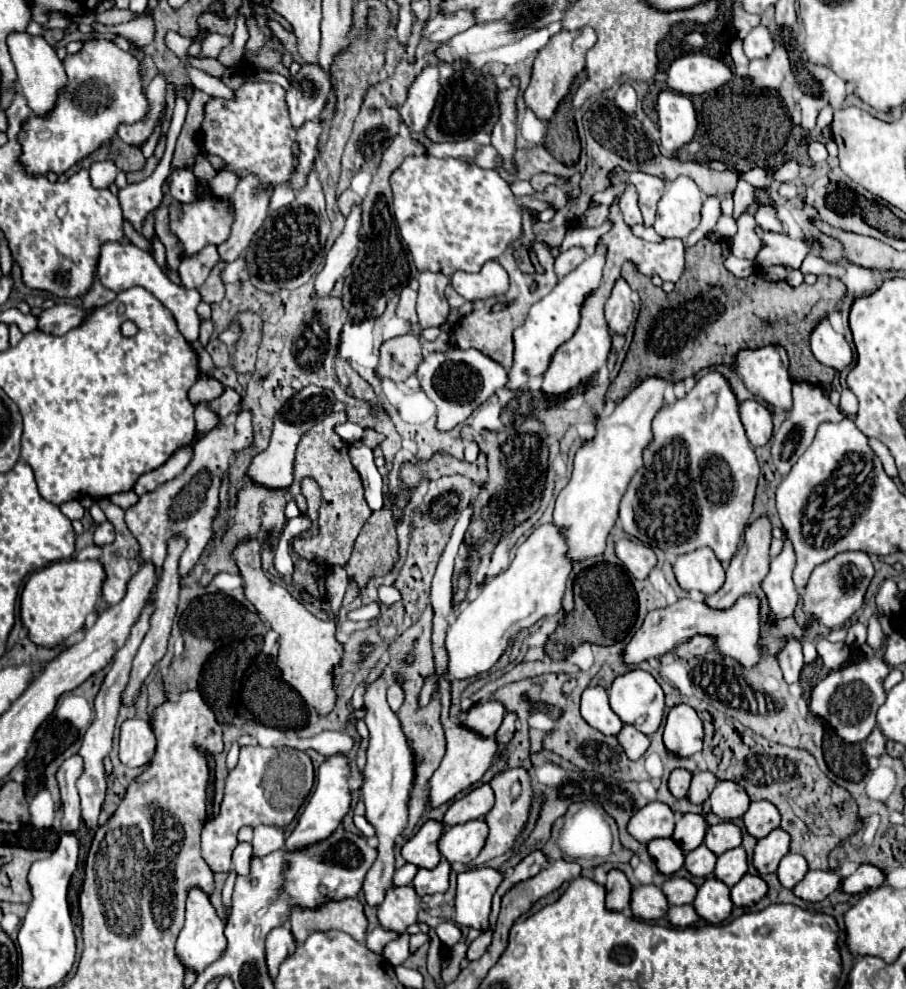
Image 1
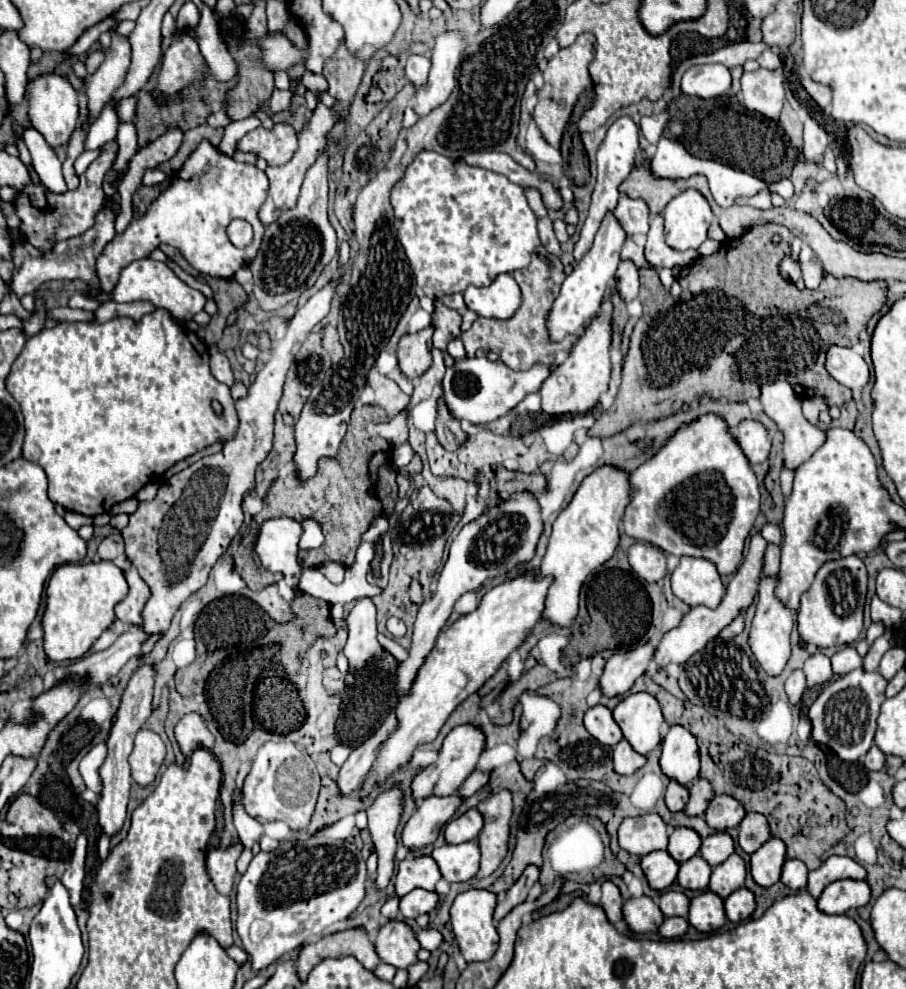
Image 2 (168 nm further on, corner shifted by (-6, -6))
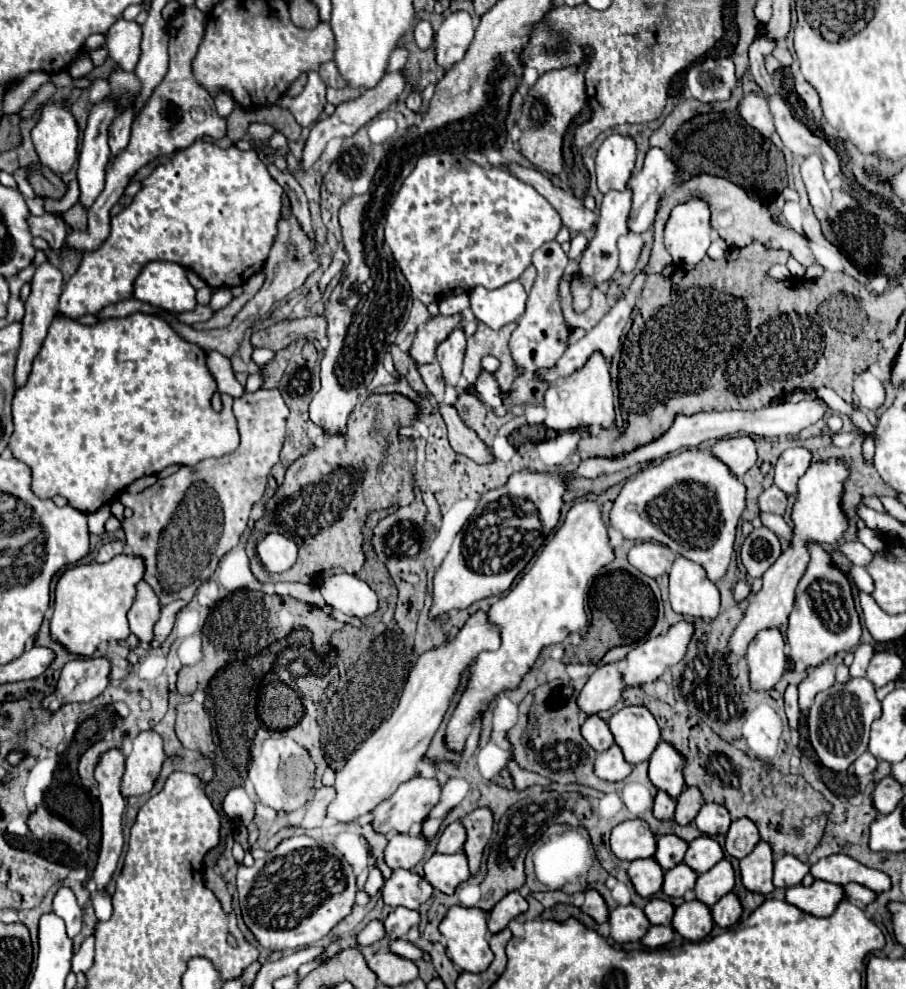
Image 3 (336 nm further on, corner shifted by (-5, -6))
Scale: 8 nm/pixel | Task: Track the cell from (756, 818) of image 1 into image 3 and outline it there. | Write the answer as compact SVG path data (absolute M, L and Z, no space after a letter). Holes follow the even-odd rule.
M736 819L726 833L726 853L736 859L744 859L758 841L760 835L750 819Z

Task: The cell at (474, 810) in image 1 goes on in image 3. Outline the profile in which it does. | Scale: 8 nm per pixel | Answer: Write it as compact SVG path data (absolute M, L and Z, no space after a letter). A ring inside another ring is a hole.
M452 823L444 829L440 841L438 841L438 847L436 847L436 853L442 853L442 855L452 855L452 853L458 853L462 851L464 847L464 827L460 827L460 823Z

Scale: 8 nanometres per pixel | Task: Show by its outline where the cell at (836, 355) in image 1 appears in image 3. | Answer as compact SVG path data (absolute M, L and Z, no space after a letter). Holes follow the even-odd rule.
M866 371L858 375L854 381L854 397L860 407L876 411L878 407L882 407L886 399L886 389L880 379L876 379L870 371Z

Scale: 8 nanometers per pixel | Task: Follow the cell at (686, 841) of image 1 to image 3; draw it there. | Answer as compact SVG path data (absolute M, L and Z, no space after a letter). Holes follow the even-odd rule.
M662 835L662 837L656 839L654 859L664 871L668 871L668 869L672 869L674 865L678 865L684 859L686 849L688 849L688 843L684 843L680 837Z

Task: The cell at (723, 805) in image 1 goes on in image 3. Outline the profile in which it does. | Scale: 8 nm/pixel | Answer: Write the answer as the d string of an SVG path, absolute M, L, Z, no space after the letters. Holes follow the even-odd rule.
M704 803L694 819L696 827L708 835L708 837L716 837L716 835L726 835L728 827L732 823L728 809L716 803Z

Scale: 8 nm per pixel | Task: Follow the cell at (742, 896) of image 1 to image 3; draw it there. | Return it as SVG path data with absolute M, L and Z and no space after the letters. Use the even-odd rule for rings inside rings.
M726 893L716 905L710 907L710 913L712 913L712 921L718 927L728 929L738 923L738 919L742 915L742 905L734 893Z

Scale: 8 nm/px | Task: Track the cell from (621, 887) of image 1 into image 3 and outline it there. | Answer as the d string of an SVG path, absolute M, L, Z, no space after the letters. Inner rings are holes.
M588 889L588 891L586 891L586 899L584 899L584 903L582 903L582 911L584 911L586 915L590 915L598 925L608 921L608 907L606 907L604 899L602 899L594 889Z

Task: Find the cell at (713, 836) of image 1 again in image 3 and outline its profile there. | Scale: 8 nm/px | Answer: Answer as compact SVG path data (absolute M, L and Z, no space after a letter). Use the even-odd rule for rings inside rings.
M702 835L702 837L698 837L698 839L688 843L688 851L684 855L684 863L696 873L706 873L722 857L724 857L724 853L722 853L722 847L718 845L718 841L712 839L712 837Z

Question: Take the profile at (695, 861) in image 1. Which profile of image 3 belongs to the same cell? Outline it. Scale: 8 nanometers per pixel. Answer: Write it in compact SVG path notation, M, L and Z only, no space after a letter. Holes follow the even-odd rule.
M678 863L676 867L668 869L664 873L662 893L666 897L682 897L686 891L690 891L696 883L696 873L690 867L684 867L684 863Z

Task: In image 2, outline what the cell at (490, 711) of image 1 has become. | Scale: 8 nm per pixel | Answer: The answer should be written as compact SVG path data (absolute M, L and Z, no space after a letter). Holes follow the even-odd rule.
M471 723L459 725L455 727L443 741L441 753L437 757L435 763L431 763L429 767L425 767L413 781L413 797L415 799L425 799L427 795L451 795L455 793L463 781L471 775L471 771L475 769L481 753L485 751L485 733Z

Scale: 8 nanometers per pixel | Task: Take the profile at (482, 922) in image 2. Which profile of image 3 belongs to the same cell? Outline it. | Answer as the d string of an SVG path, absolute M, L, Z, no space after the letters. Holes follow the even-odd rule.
M450 907L448 915L440 923L440 933L446 943L446 953L450 961L458 967L458 971L468 971L468 973L482 973L488 969L492 963L494 955L488 947L488 927L486 927L486 917L484 911L480 909L466 909L466 907Z

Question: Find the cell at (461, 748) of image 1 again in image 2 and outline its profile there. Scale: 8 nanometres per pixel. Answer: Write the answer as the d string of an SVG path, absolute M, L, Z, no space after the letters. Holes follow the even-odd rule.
M459 791L447 797L437 797L437 795L425 797L421 801L421 809L417 807L417 811L403 829L401 835L403 845L415 851L433 843L439 835L439 829L453 817L453 813L459 809L461 803L463 797L459 795Z

